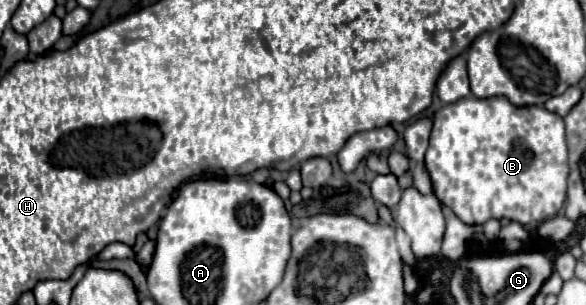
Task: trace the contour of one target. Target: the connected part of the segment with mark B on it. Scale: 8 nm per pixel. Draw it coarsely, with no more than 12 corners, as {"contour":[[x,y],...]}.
{"contour":[[503,96],[435,112],[425,168],[461,222],[565,202],[563,118]]}

